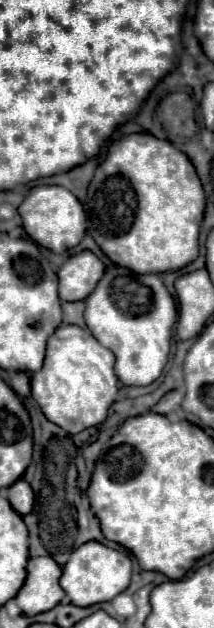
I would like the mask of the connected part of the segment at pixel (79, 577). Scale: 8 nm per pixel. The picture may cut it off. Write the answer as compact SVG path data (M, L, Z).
M91 541L91 543L83 543L83 547L77 547L71 553L69 561L63 565L61 587L73 605L89 607L95 603L111 601L115 595L123 593L129 587L129 581L131 581L131 559L121 551Z

